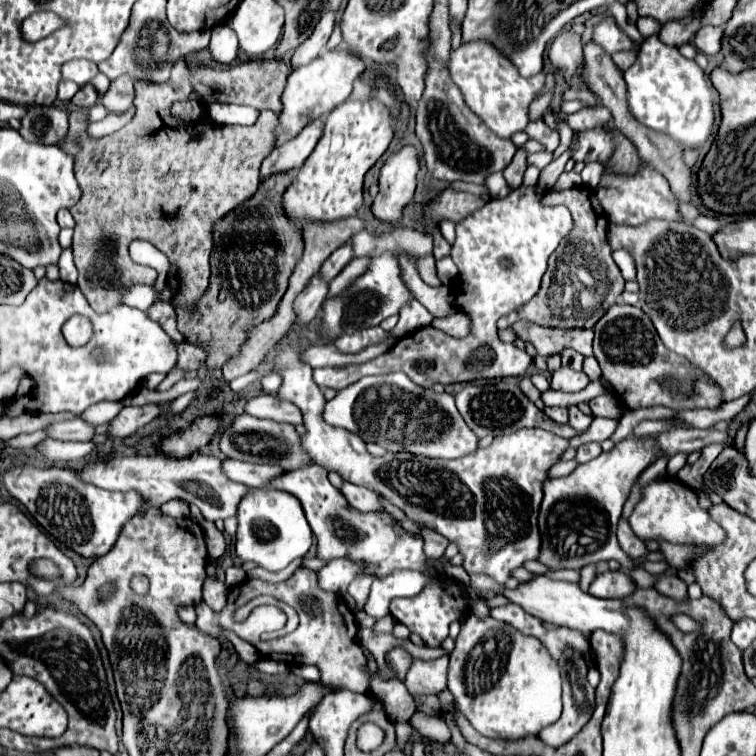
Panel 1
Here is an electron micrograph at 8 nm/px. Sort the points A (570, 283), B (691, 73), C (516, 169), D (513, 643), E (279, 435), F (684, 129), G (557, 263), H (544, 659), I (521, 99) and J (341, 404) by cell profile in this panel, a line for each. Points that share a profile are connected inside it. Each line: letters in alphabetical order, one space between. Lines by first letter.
A G
B F
C
D H
E
I
J

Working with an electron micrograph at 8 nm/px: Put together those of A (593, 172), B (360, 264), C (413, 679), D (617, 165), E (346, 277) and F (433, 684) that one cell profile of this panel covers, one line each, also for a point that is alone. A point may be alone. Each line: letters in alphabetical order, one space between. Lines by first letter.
A
B E
C F
D

